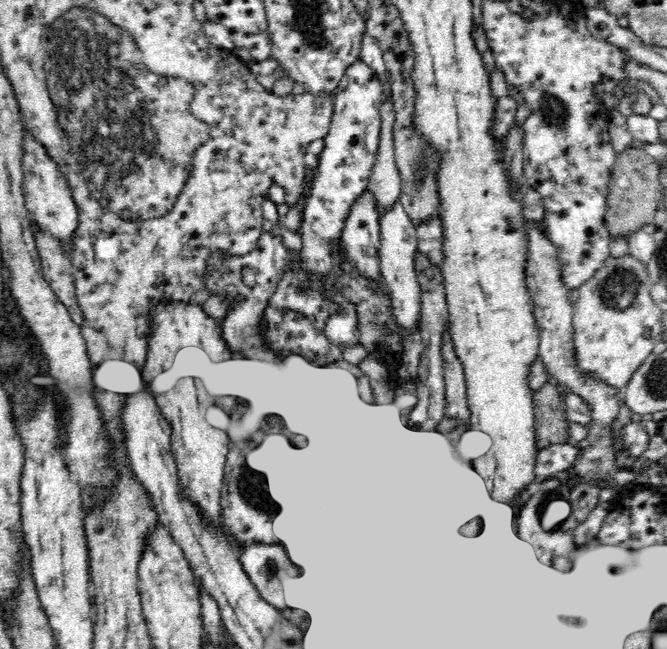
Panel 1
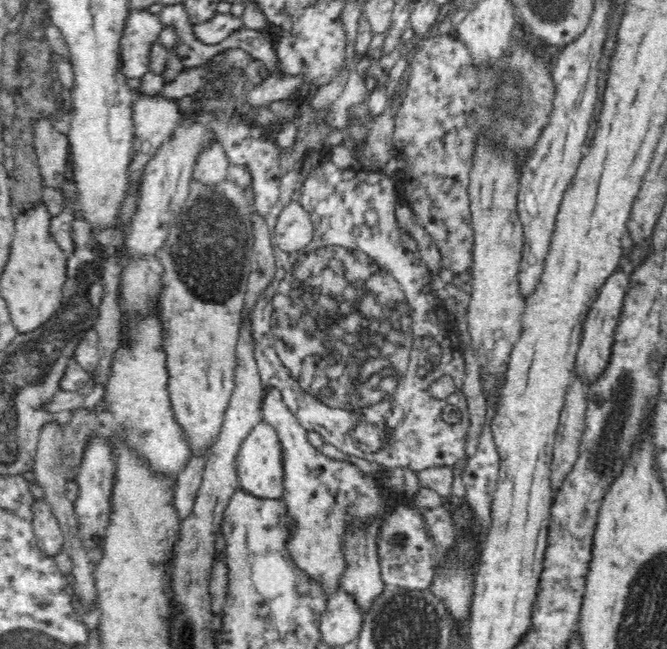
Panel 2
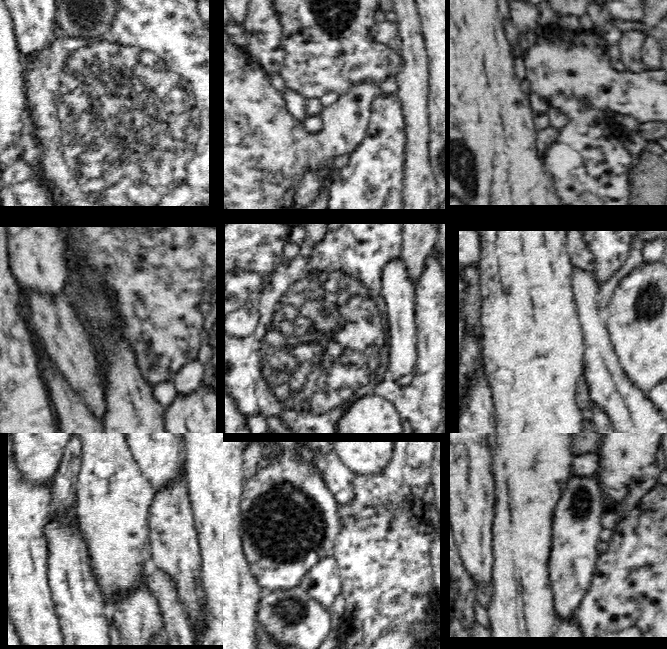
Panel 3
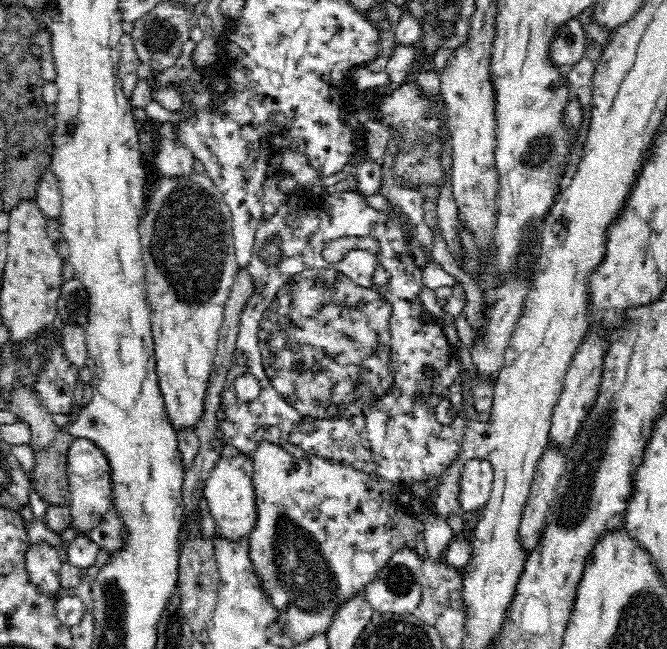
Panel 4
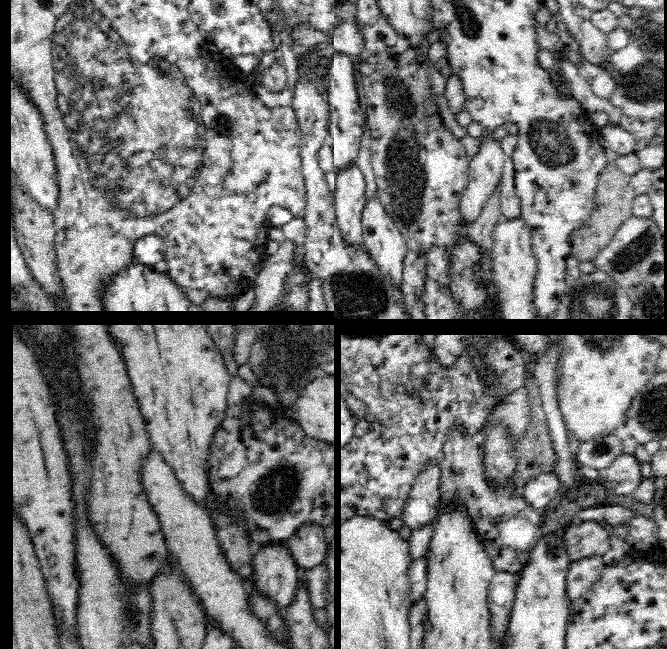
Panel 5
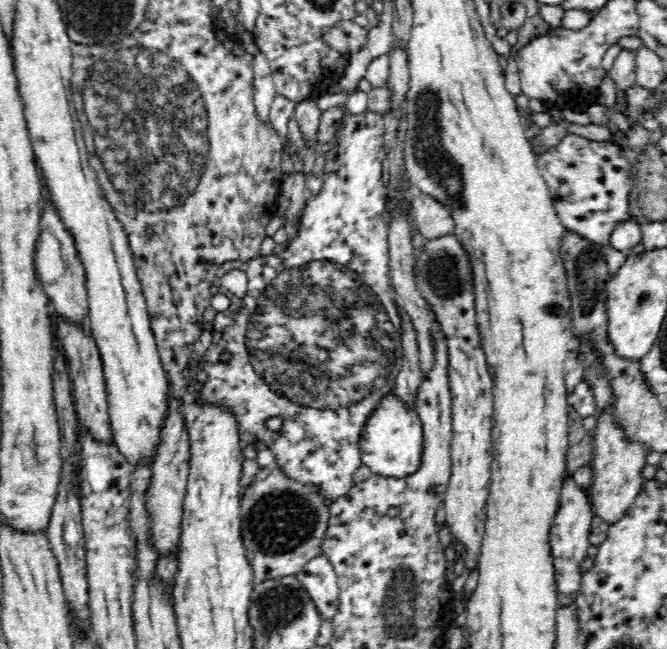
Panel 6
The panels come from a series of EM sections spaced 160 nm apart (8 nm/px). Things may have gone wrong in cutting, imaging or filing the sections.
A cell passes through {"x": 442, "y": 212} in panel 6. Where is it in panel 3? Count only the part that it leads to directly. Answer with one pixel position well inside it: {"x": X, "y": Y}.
{"x": 465, "y": 243}

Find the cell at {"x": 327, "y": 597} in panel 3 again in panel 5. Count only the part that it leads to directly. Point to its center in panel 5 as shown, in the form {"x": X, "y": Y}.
{"x": 310, "y": 547}

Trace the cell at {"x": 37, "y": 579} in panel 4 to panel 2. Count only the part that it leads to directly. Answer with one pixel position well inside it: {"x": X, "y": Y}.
{"x": 45, "y": 531}

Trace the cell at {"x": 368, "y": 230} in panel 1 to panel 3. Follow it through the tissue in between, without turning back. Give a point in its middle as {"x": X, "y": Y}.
{"x": 397, "y": 289}

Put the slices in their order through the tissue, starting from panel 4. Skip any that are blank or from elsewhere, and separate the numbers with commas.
4, 2, 6, 3, 1, 5

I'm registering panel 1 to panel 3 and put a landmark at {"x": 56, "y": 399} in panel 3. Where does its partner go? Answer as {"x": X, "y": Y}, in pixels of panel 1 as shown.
{"x": 51, "y": 355}

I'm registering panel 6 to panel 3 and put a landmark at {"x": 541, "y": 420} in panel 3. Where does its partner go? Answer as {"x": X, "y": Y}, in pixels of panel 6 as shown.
{"x": 531, "y": 408}

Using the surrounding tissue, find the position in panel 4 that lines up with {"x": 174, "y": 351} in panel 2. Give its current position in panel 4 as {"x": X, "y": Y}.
{"x": 156, "y": 371}

